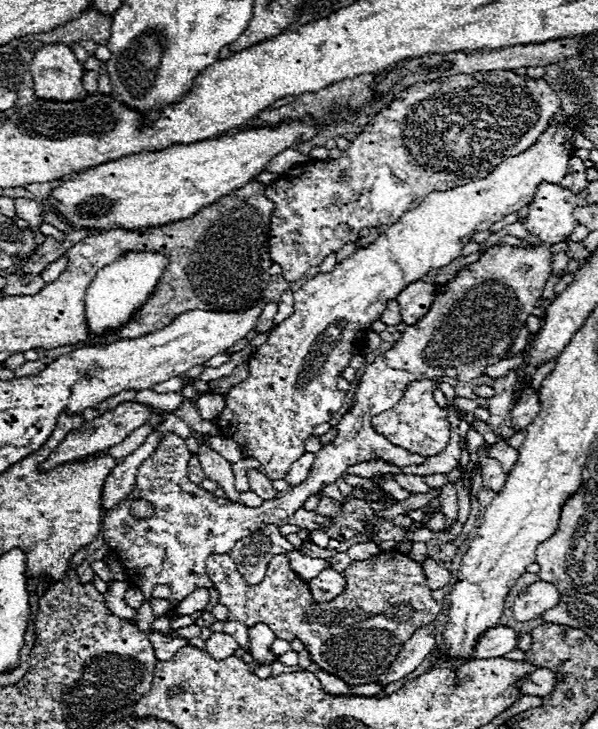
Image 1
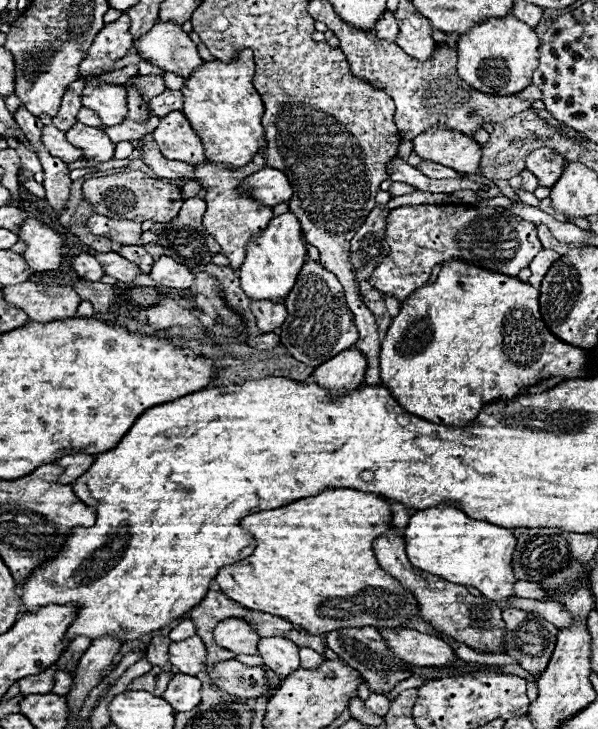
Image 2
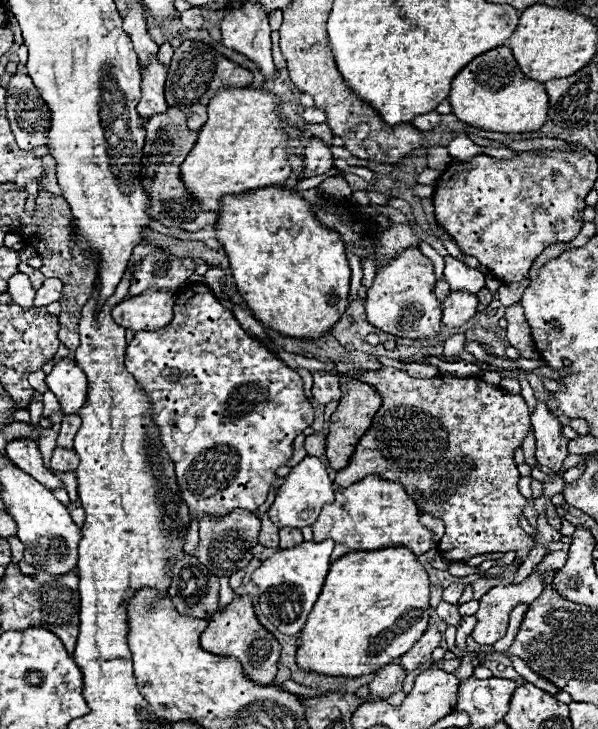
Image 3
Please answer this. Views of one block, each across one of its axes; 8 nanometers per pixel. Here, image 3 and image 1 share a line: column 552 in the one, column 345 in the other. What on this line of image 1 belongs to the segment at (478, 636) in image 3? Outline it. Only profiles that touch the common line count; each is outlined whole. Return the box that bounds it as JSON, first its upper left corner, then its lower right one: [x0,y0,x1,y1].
[330,552,352,572]

